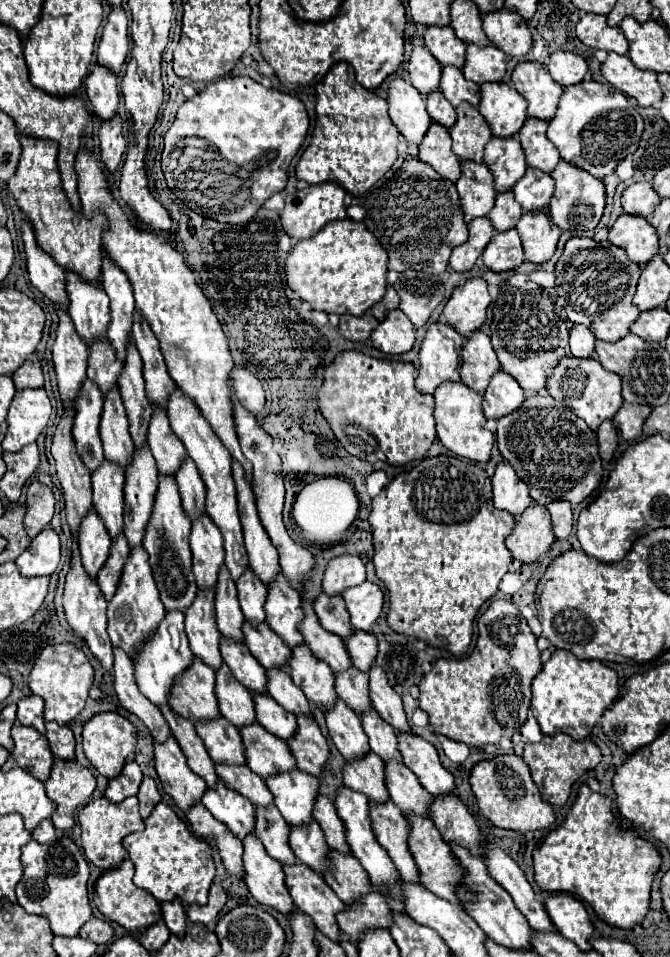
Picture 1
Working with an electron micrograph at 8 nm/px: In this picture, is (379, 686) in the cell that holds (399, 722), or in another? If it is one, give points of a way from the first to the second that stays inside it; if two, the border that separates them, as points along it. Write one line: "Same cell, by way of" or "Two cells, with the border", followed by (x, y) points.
Same cell, by way of (391, 704)

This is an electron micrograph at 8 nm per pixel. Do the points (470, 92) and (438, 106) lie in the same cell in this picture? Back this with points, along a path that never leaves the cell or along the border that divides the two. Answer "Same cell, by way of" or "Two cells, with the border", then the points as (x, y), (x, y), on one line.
Two cells, with the border (440, 89), (440, 91), (445, 95), (445, 98), (449, 102), (451, 102), (451, 104), (454, 107), (456, 107)

